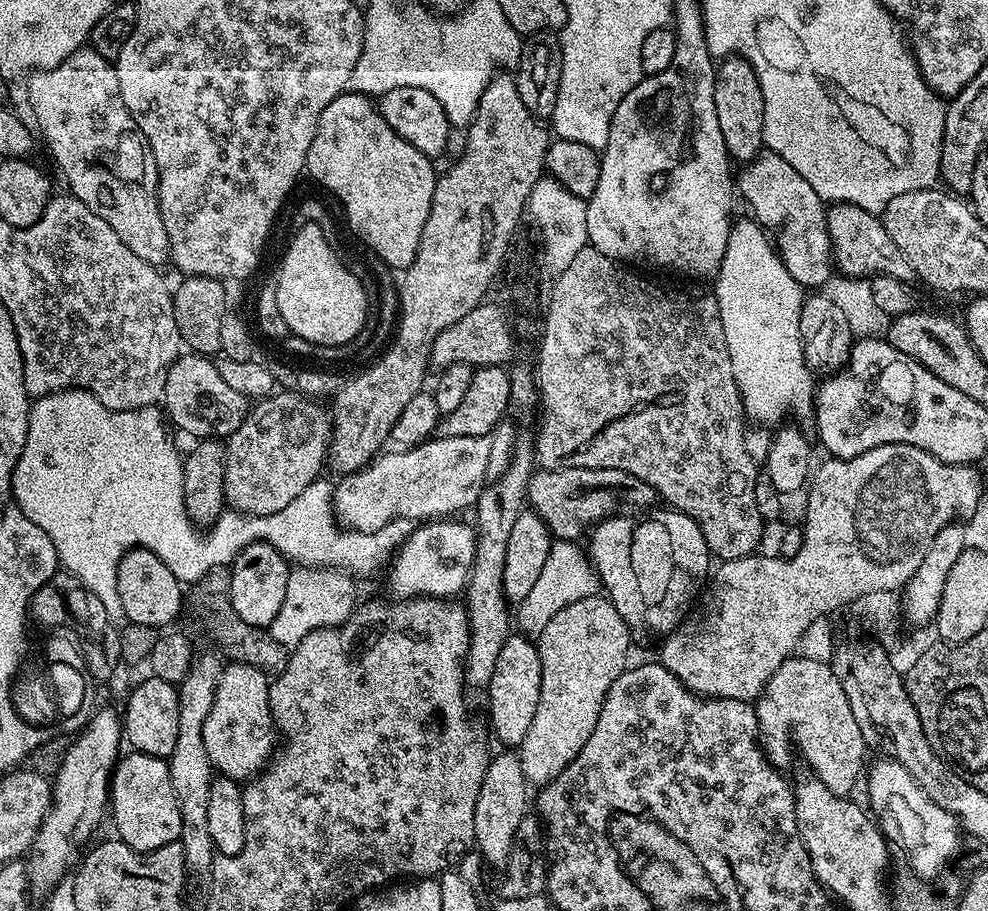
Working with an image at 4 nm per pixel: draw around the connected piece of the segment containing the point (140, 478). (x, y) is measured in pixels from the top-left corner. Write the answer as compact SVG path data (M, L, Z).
M67 388L65 392L55 392L31 401L26 446L12 475L14 503L23 510L26 518L30 518L30 522L34 522L34 526L38 526L38 530L48 535L50 542L54 542L59 567L90 586L94 594L105 598L113 595L114 566L132 548L141 547L158 554L158 558L170 566L174 578L178 578L181 585L191 586L210 570L231 565L239 552L257 540L265 540L274 546L293 565L339 568L359 574L372 572L375 568L383 569L396 549L412 533L414 524L410 520L391 520L377 532L345 530L334 515L333 485L328 485L327 479L321 478L306 486L306 490L302 490L302 494L298 494L286 510L278 510L278 514L248 516L245 512L226 510L203 536L200 533L203 531L198 530L186 514L184 461L182 452L168 437L167 427L169 425L159 407L125 412L110 410L102 406L92 392L86 392L83 388Z

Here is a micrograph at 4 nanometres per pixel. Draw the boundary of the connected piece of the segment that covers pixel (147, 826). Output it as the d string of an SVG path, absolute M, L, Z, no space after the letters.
M129 751L117 759L116 767L112 769L110 785L110 816L116 819L115 835L139 852L158 850L162 846L179 841L182 830L182 810L174 794L174 782L170 778L168 761L165 757Z

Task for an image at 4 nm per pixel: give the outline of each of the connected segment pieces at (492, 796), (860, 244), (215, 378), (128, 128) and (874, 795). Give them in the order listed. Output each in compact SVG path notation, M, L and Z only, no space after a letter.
M510 750L501 753L491 757L474 806L475 847L490 865L499 868L507 865L517 845L517 830L522 818L527 816L530 810L530 786L522 774L519 755Z
M832 204L827 209L828 233L832 243L832 255L837 261L852 260L856 268L877 268L877 273L893 276L905 282L913 279L910 262L903 256L902 250L894 244L881 217L874 212L862 210L857 204Z
M182 354L168 368L162 408L167 419L173 425L176 423L186 435L200 440L215 440L232 436L234 430L242 426L250 411L250 400L222 378L215 359L199 354Z
M85 46L83 48L79 48L79 50L76 51L70 58L66 58L58 66L54 66L53 68L51 68L50 70L46 70L45 72L37 70L31 73L31 75L27 77L26 83L28 83L28 104L30 107L32 107L33 118L36 119L37 125L35 124L35 127L38 129L38 132L38 127L40 127L40 132L42 135L44 135L44 140L46 143L48 143L48 148L50 151L52 151L52 156L54 159L56 159L56 164L58 167L60 167L61 174L64 175L66 179L68 179L68 184L70 187L72 187L69 188L71 195L77 196L77 198L79 198L83 202L83 204L85 204L86 206L90 206L90 210L94 210L94 214L98 214L98 218L102 218L104 222L109 223L110 228L114 230L116 234L118 234L118 238L122 239L122 242L126 243L126 246L128 246L134 254L137 254L138 258L142 258L142 260L146 261L147 264L152 264L156 267L161 267L162 265L164 265L164 262L166 264L171 259L171 252L169 250L169 238L166 235L165 226L162 225L162 218L160 214L160 203L158 202L158 186L156 185L156 163L150 158L148 146L144 143L144 136L140 132L140 127L138 127L138 125L136 125L136 123L134 122L134 118L130 114L130 110L126 106L126 102L122 102L122 94L120 93L120 87L118 86L118 74L116 73L115 63L110 62L109 57L107 60L107 58L104 57L102 53L95 52L95 50L91 48L91 46Z
M887 758L877 761L877 764L873 768L871 765L866 772L869 804L867 807L871 815L878 821L881 829L888 830L891 824L896 827L896 836L908 855L909 866L912 867L909 869L915 875L921 878L939 876L949 867L948 859L952 855L955 857L961 847L962 829L958 821L954 814L942 810L942 806L934 806L934 802L926 798L926 794L910 778L906 766Z

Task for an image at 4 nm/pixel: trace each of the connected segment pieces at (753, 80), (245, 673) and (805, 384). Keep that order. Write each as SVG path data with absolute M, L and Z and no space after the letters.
M729 56L719 61L716 69L716 81L714 82L714 110L718 110L718 126L722 126L722 138L726 142L726 150L733 161L747 162L753 160L756 155L765 147L764 142L764 99L762 98L762 86L752 69L752 63L745 60L742 56Z
M232 662L221 671L214 706L210 706L210 714L202 730L206 754L219 775L229 776L237 782L247 782L273 759L272 747L275 744L277 747L278 733L270 710L269 683L265 672L249 664Z
M737 217L733 221L727 234L726 253L714 283L714 295L719 304L726 348L730 353L734 380L739 386L745 415L751 421L753 419L762 424L781 423L786 411L798 416L811 415L815 407L816 382L813 382L813 371L806 363L800 336L800 314L806 294L786 270L767 231L753 217Z

